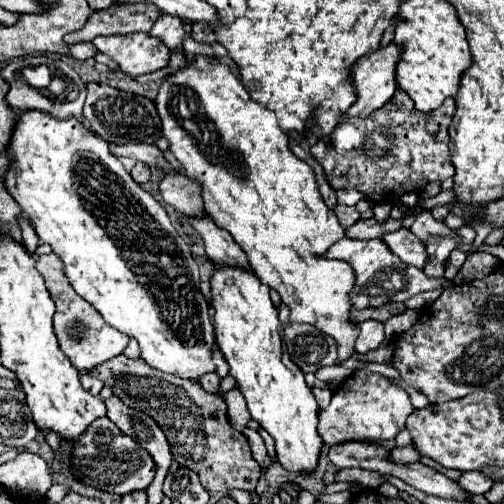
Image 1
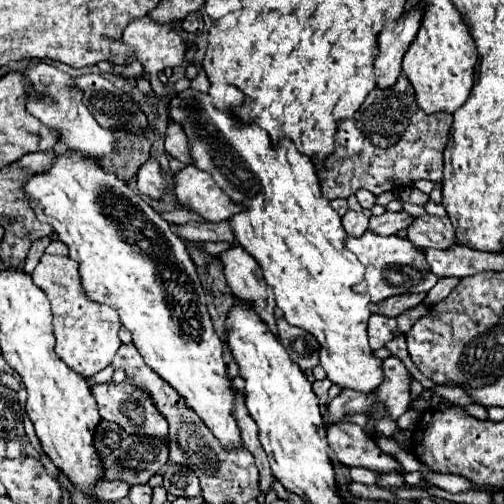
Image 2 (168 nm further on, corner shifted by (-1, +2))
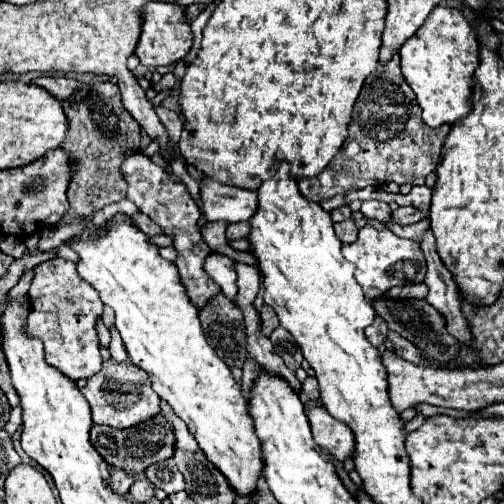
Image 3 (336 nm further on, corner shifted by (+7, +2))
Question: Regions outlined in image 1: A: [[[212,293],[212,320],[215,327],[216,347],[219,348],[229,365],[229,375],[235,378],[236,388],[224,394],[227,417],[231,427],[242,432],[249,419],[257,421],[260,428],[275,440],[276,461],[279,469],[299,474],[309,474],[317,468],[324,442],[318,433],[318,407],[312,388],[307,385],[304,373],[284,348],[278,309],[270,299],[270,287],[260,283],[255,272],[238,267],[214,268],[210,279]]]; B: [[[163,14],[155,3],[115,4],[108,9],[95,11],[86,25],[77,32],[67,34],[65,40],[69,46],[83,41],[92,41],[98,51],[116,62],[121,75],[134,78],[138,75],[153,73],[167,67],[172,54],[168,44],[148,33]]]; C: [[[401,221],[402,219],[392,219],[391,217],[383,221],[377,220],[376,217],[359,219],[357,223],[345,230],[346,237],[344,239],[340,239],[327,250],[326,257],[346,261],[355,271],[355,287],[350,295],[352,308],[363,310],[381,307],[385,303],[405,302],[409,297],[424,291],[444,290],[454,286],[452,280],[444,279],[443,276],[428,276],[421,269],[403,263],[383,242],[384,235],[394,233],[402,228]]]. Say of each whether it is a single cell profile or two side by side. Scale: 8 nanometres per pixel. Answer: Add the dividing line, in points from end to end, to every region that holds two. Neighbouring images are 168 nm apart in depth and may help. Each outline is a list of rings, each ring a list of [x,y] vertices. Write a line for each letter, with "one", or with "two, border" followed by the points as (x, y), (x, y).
A: two, border (236, 388), (240, 391), (251, 418)
B: two, border (147, 32), (136, 31), (126, 34), (99, 35), (92, 41)
C: two, border (346, 236), (360, 239), (381, 238)

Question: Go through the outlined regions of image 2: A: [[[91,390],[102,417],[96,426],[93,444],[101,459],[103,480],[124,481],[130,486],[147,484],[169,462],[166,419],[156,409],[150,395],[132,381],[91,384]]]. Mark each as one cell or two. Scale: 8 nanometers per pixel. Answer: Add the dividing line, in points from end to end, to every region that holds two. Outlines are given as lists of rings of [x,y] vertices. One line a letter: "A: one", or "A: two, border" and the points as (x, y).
A: two, border (102, 419), (116, 422), (130, 434), (157, 436), (166, 440)

